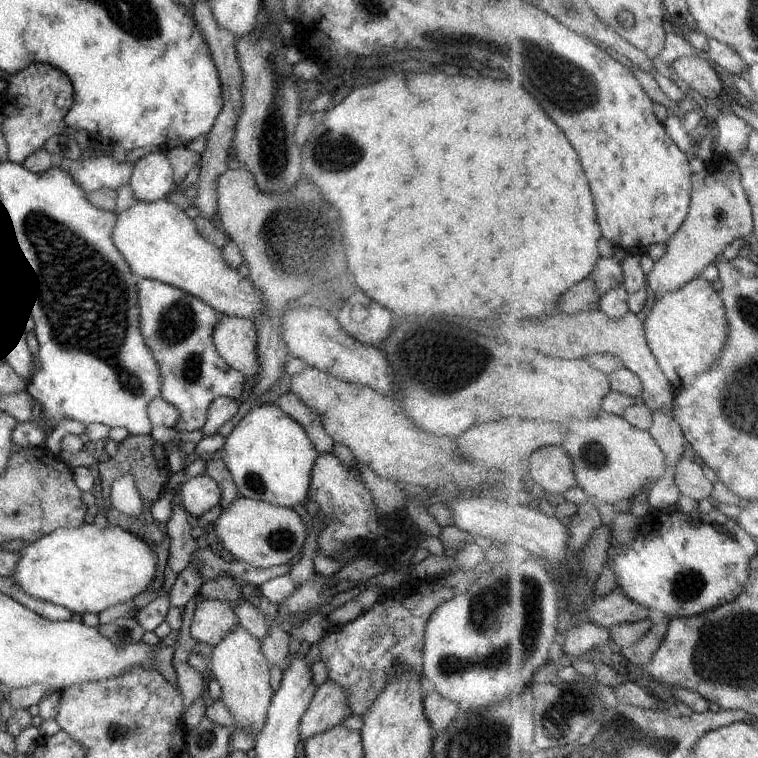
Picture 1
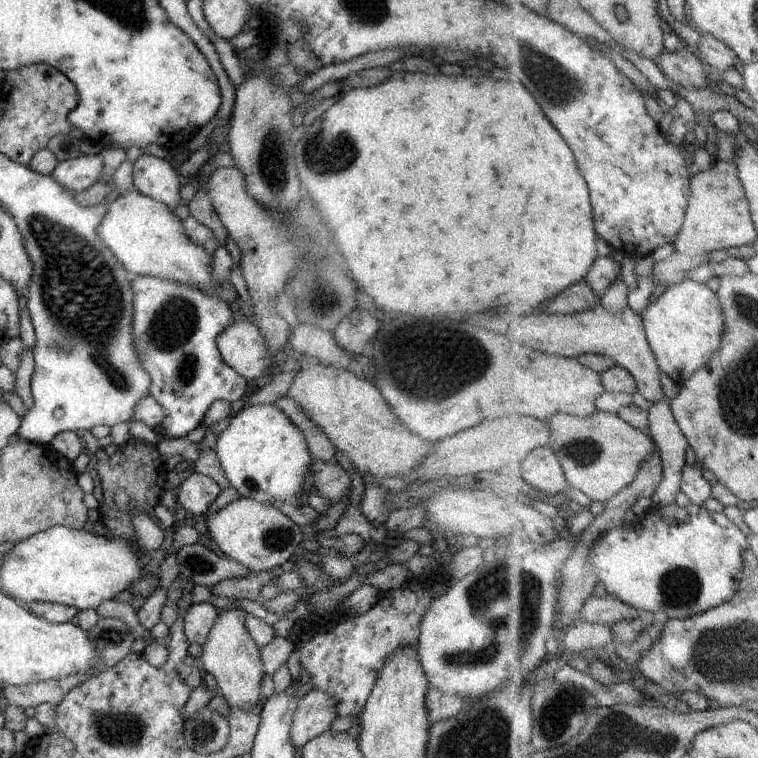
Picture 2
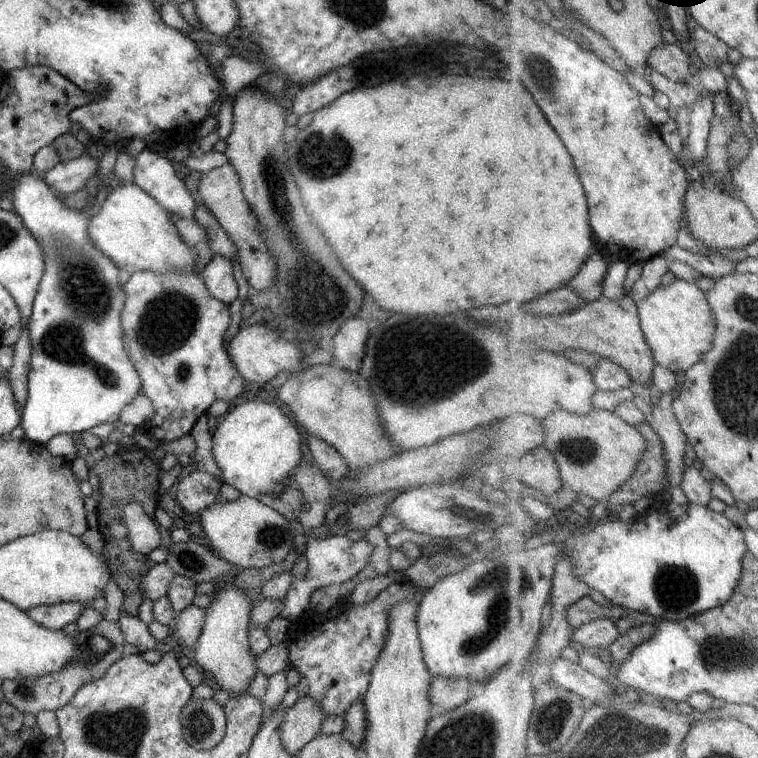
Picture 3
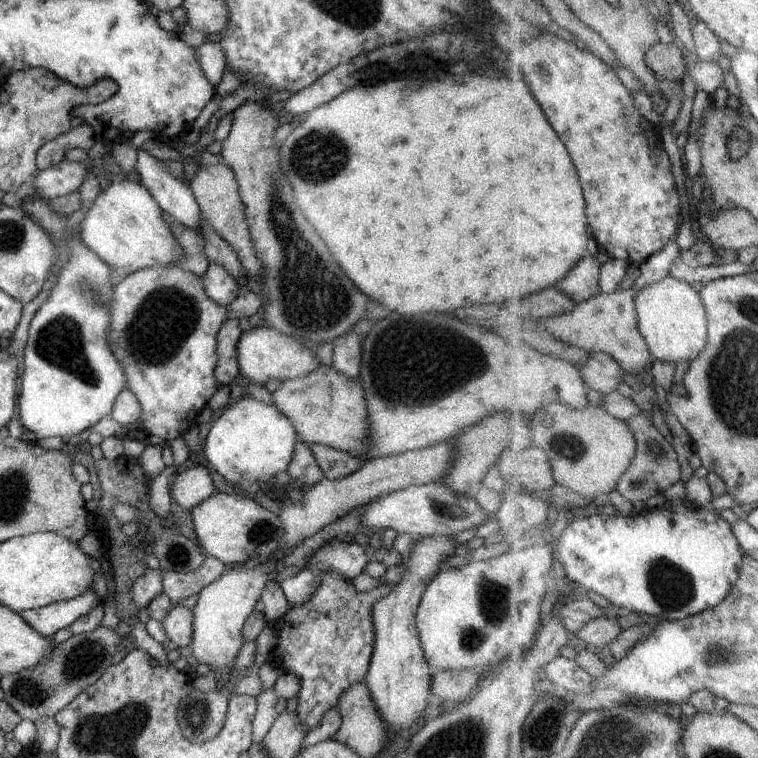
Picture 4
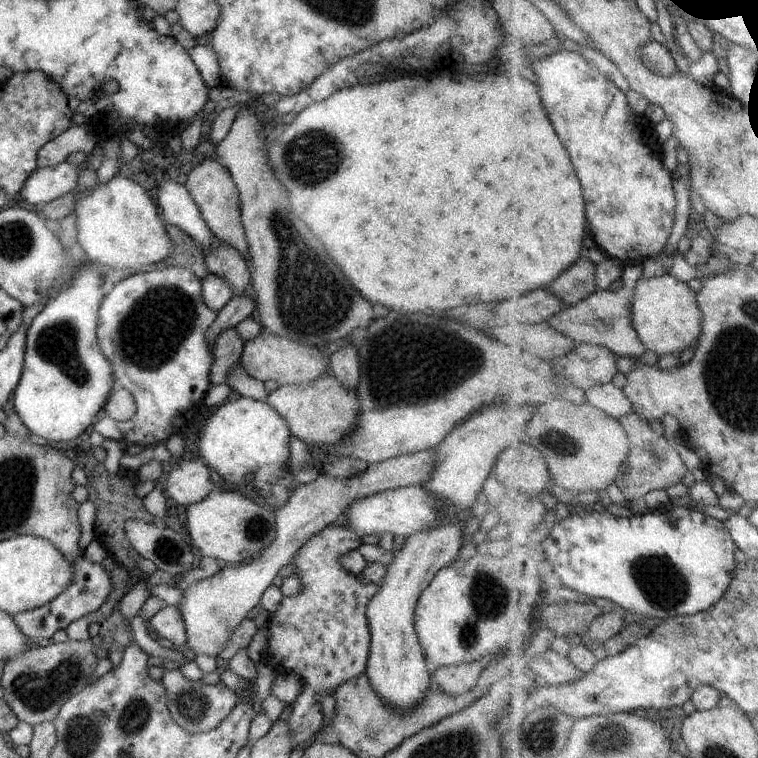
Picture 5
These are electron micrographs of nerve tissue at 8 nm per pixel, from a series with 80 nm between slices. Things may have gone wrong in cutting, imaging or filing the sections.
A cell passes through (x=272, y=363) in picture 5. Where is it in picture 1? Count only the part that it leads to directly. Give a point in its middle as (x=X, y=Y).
(x=235, y=338)

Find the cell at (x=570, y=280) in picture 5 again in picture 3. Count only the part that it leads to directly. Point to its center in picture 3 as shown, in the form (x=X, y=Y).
(x=590, y=283)

